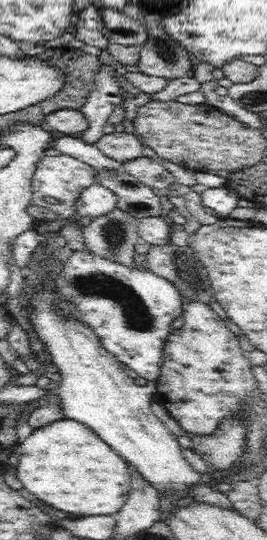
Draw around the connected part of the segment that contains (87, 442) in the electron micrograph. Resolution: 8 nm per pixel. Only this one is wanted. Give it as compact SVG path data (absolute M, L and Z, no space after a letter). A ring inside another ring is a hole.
M63 418L32 429L30 434L20 444L21 455L16 466L17 478L23 486L33 492L39 500L47 502L49 506L69 512L71 515L81 514L80 517L97 515L115 515L129 499L132 474L126 461L115 453L113 449L99 438L86 424Z

